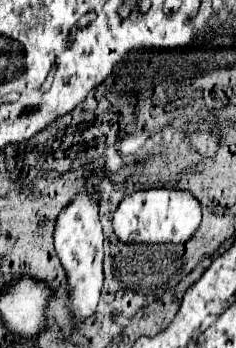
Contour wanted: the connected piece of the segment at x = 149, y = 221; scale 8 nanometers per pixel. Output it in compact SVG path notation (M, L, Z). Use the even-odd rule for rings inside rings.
M180 189L134 191L118 205L112 217L114 233L122 243L148 243L148 245L186 243L198 231L200 221L202 221L202 205L198 203L196 197L192 197L192 193Z

